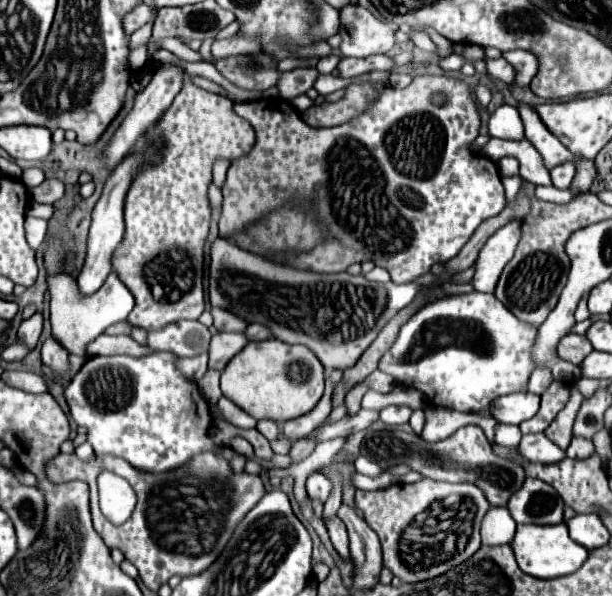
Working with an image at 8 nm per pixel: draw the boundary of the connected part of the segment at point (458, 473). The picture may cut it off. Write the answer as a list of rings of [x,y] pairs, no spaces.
[[[465,425],[457,429],[447,439],[427,443],[415,433],[407,433],[401,429],[383,429],[383,431],[367,431],[363,443],[361,443],[361,455],[375,461],[383,471],[387,471],[393,465],[409,465],[411,471],[421,473],[423,477],[431,477],[437,481],[471,481],[483,489],[487,501],[491,505],[505,505],[509,497],[523,485],[525,471],[501,457],[495,457],[495,453],[489,447],[489,441],[481,427]]]

